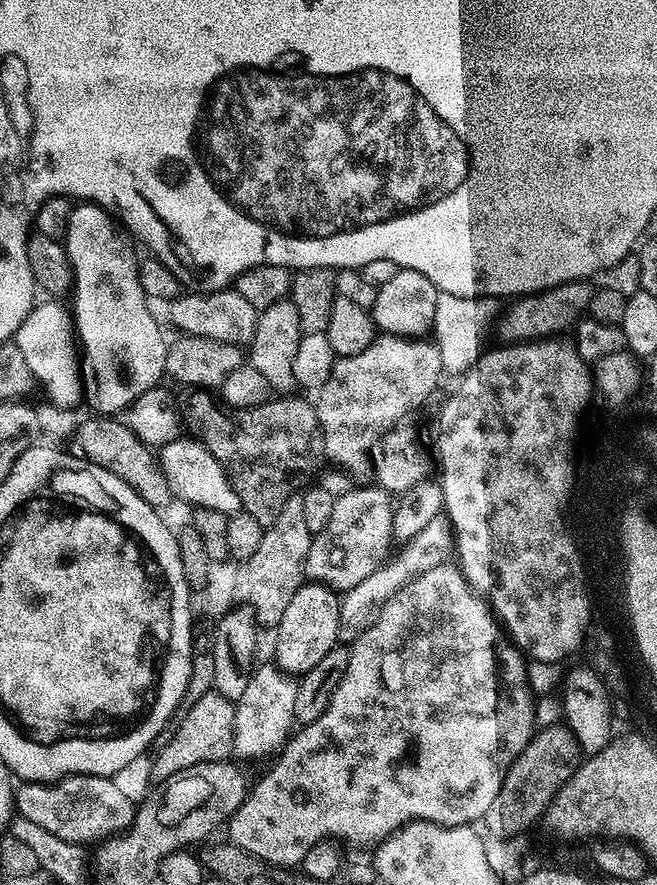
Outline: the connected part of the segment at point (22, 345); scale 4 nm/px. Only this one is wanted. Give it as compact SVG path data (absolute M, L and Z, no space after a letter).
M56 304L35 305L13 337L35 381L44 388L45 399L55 407L75 409L83 397L79 353L69 311Z

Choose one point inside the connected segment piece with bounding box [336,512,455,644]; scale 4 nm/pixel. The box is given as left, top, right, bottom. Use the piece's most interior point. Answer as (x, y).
(433, 546)

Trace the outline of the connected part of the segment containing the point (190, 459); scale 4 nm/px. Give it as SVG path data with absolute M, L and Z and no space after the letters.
M188 434L180 435L174 442L158 449L158 459L162 474L166 474L166 482L170 482L170 490L177 501L185 500L188 506L218 510L228 517L241 511L240 498L230 486L220 460L214 458L214 454L210 454L210 450L199 438L193 438Z

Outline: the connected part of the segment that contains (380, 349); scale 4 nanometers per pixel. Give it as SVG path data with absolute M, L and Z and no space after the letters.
M380 334L366 346L366 350L353 356L341 356L333 364L330 378L326 378L314 400L324 452L330 459L338 464L358 463L371 448L373 451L379 445L391 428L407 417L404 415L411 408L420 408L431 398L444 372L444 363L439 343L432 341L431 344L426 339Z

